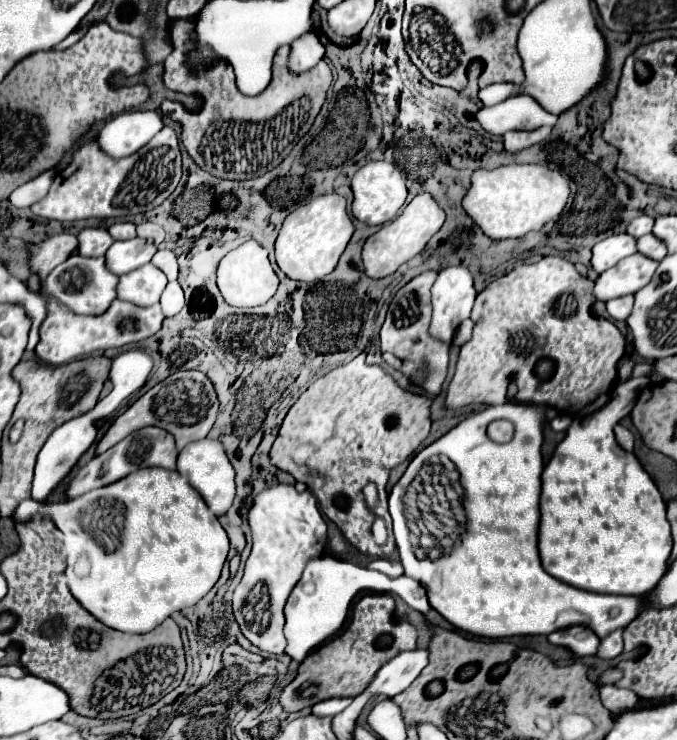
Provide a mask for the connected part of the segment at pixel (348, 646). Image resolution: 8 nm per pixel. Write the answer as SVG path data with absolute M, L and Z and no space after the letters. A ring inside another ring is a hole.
M369 594L354 605L352 621L342 635L334 637L326 645L312 651L298 669L296 679L284 687L280 695L280 705L284 711L300 711L312 707L324 699L332 697L356 697L360 695L376 677L378 669L402 651L416 649L416 629L406 619L396 617L394 597L389 594ZM390 635L392 643L380 645L378 639Z

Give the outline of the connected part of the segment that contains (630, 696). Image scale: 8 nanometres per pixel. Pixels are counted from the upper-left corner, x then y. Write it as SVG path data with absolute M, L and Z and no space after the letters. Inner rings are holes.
M614 685L602 687L600 699L602 699L602 705L604 705L612 715L620 715L620 713L626 713L626 711L632 711L632 709L636 709L636 705L640 703L638 695L634 695L632 691L626 691L626 689L618 689L618 687L614 687Z

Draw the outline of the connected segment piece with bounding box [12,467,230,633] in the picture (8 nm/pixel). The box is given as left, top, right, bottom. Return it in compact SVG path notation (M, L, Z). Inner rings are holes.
M148 467L124 479L92 489L66 503L38 503L26 499L12 515L14 523L50 517L66 537L66 579L72 595L104 625L124 633L148 633L174 611L196 605L218 581L230 543L218 517L210 513L202 495L178 471Z

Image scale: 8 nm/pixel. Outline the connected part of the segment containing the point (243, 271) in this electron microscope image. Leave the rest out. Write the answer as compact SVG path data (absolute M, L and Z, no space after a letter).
M246 241L230 251L218 265L218 289L226 303L234 307L256 307L266 303L278 289L278 275L270 265L268 251L256 241Z

